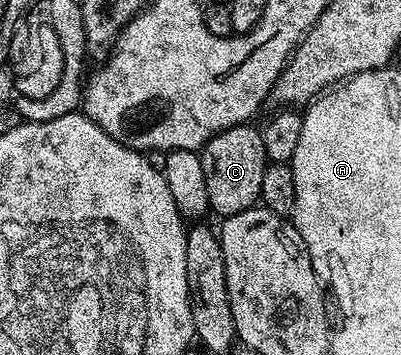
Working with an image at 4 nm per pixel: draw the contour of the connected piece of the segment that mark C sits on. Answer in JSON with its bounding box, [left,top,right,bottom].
[200,125,268,217]

